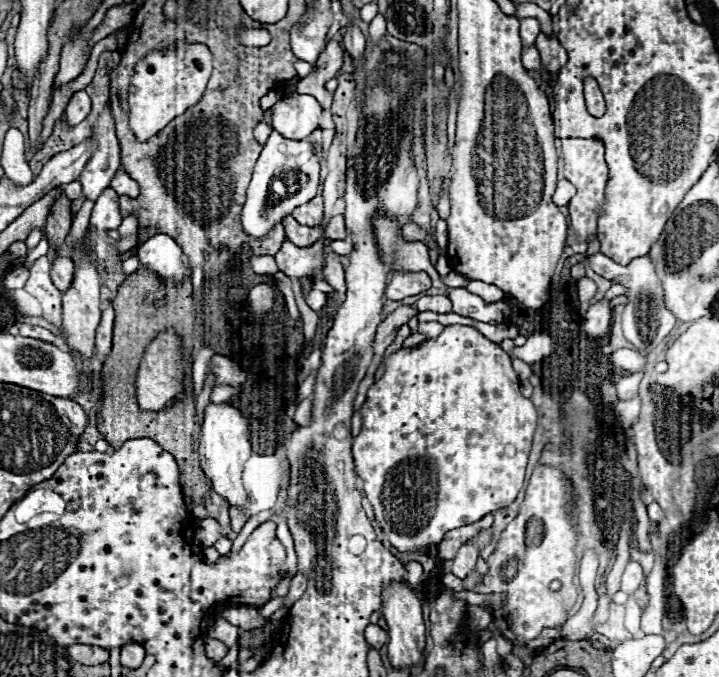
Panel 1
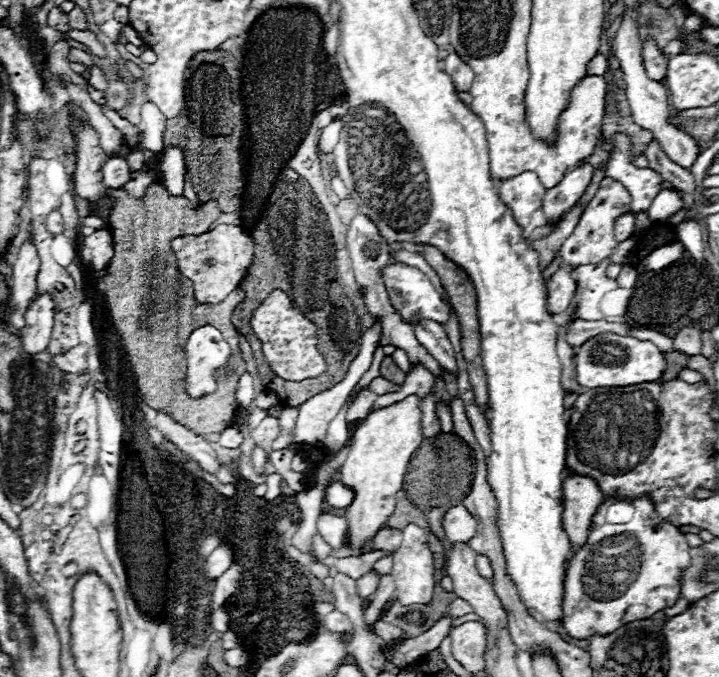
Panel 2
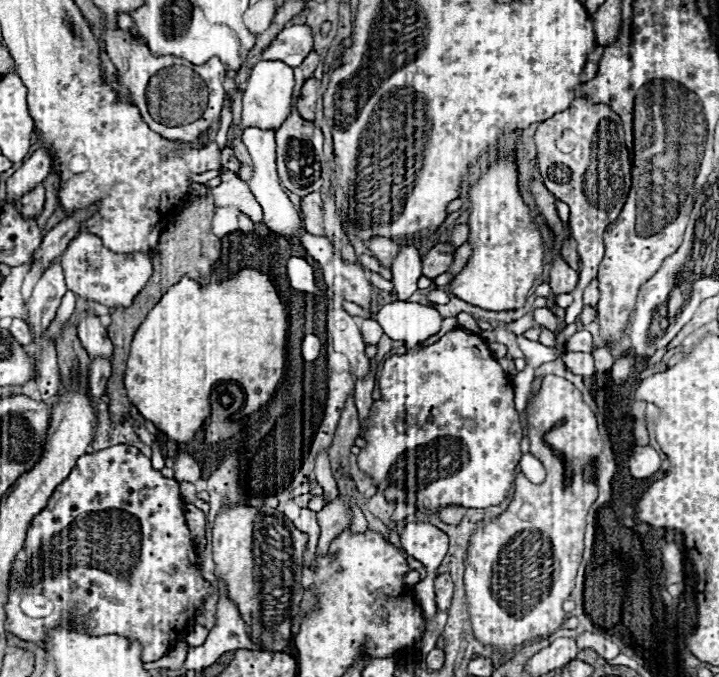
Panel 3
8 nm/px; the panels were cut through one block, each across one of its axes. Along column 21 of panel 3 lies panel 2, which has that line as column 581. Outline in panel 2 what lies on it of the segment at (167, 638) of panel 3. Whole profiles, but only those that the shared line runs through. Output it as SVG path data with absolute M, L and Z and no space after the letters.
M616 498L606 499L590 526L586 546L572 558L562 602L562 626L572 638L610 634L626 622L644 620L674 606L680 596L680 570L690 564L688 542L676 526L656 516L650 498L632 501L634 518L628 522L606 522L608 508Z

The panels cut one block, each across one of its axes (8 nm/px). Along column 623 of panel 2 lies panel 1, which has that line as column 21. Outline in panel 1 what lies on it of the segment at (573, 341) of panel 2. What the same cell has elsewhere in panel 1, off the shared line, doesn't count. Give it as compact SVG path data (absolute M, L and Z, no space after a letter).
M20 324L20 334L28 336L28 338L42 340L42 342L54 342L54 338L56 338L50 330L40 328L40 326L30 326L30 324Z

